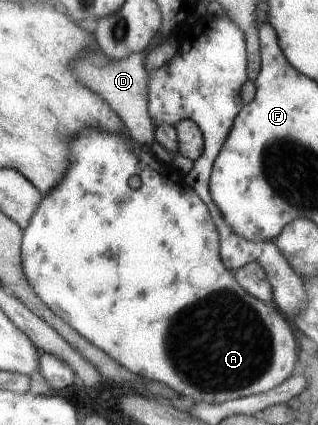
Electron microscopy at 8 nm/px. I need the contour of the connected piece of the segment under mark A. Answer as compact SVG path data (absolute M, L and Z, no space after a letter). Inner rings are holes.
M86 127L86 131L82 129L74 137L74 141L70 141L70 167L64 173L62 181L52 191L43 194L42 205L32 217L30 227L25 229L23 248L26 275L30 277L36 293L55 314L91 341L92 345L104 353L110 353L110 357L124 369L128 369L134 375L145 377L148 381L158 381L176 396L192 397L195 402L220 404L270 391L285 383L286 379L294 374L294 367L298 361L296 339L284 315L274 307L273 302L262 303L258 298L254 299L253 294L237 280L233 270L224 264L221 258L221 234L214 225L213 214L197 190L185 180L185 175L171 165L158 161L153 153L130 135L126 137L122 133ZM132 175L140 177L140 189L132 189L128 185L128 179Z

